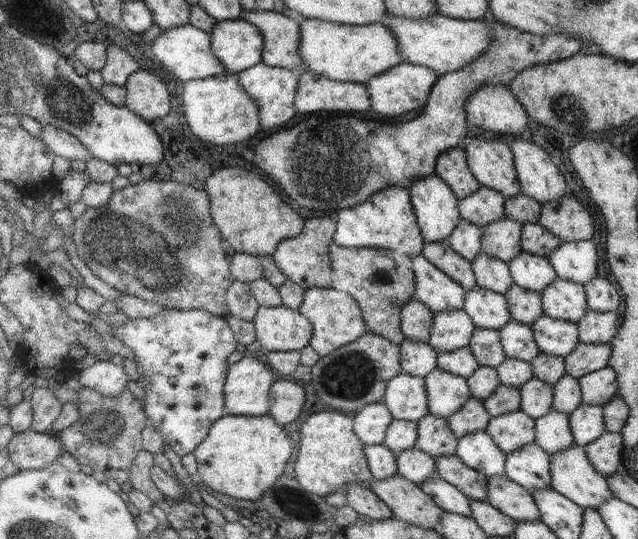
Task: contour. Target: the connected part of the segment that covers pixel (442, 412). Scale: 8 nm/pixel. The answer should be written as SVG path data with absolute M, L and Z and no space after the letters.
M438 367L426 375L429 412L448 419L460 410L471 396L466 379Z

